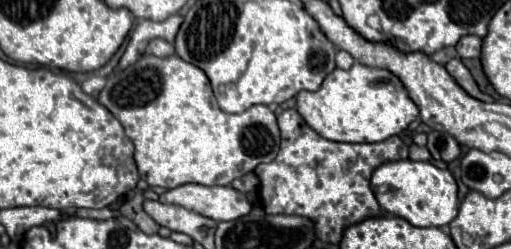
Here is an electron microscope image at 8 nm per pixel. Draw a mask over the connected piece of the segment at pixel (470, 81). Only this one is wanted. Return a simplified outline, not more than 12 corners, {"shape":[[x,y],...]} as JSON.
{"shape":[[460,58],[446,64],[452,76],[472,98],[490,102],[488,94],[478,90],[470,70]]}

